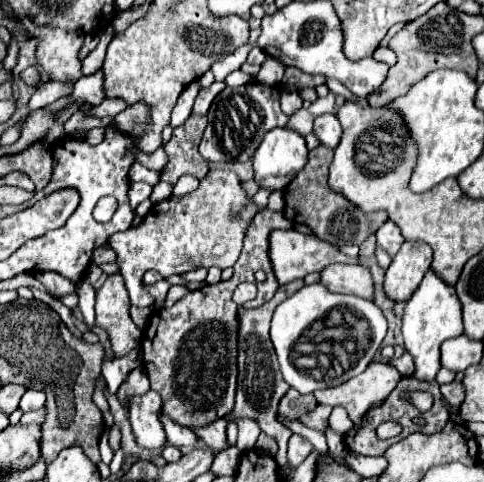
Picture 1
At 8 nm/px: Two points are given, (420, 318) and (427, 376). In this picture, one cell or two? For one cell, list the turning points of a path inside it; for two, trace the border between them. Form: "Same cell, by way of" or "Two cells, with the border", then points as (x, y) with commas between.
Same cell, by way of (425, 357)

